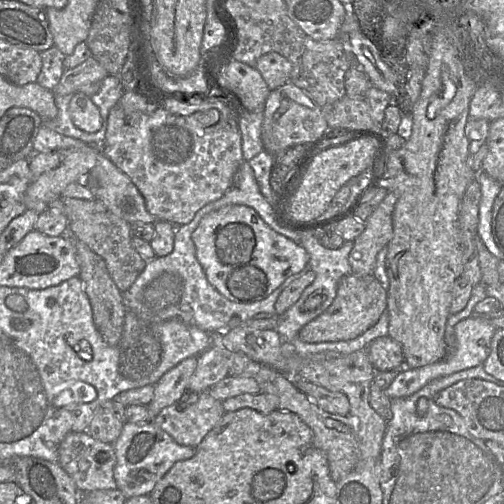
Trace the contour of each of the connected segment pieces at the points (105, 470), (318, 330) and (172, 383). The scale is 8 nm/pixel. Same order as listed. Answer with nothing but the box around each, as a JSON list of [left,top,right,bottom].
[[58,431,117,493],[298,274,387,343],[147,356,198,420]]

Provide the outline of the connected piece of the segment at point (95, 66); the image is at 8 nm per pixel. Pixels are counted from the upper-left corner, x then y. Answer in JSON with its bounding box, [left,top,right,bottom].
[52,57,109,96]

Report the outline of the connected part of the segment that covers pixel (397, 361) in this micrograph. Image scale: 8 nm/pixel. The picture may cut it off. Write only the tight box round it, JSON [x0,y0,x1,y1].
[366,335,405,371]

